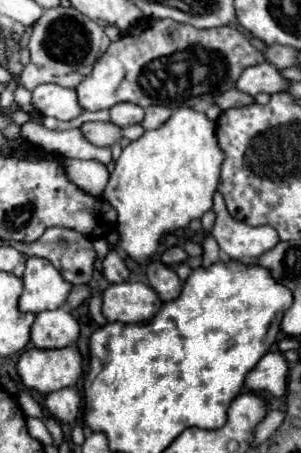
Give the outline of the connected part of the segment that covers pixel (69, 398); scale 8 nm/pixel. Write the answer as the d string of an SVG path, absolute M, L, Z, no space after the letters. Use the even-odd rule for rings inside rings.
M69 386L69 388L61 388L57 392L51 392L45 400L45 410L59 422L65 422L65 424L75 422L79 418L79 410L81 410L79 390Z

